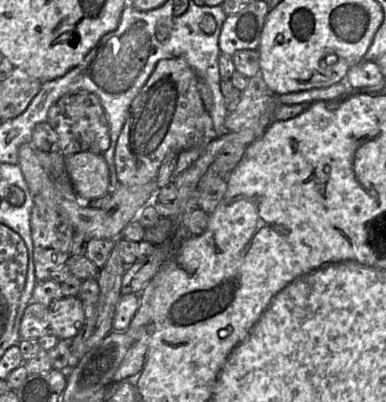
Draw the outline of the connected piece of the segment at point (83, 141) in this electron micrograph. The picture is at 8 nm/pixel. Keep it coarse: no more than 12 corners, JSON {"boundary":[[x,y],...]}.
{"boundary":[[64,95],[47,123],[65,157],[103,154],[110,132],[99,98]]}

